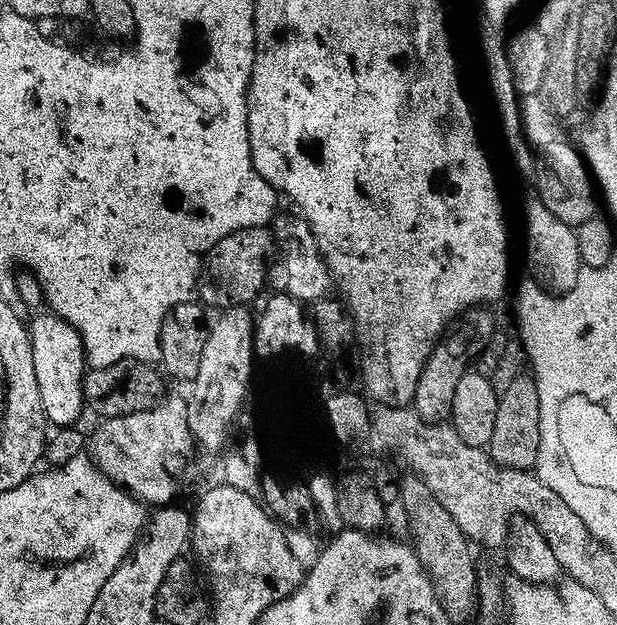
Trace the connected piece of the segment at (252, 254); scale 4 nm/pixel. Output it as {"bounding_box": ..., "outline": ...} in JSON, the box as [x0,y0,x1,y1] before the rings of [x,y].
{"bounding_box":[196,227,272,309],"outline":[[[260,227],[240,229],[216,241],[216,245],[212,245],[212,249],[206,252],[196,278],[196,295],[207,308],[210,306],[225,309],[250,305],[261,293],[262,287],[264,291],[267,286],[268,252],[272,247],[271,238],[267,238],[266,233]]]}

